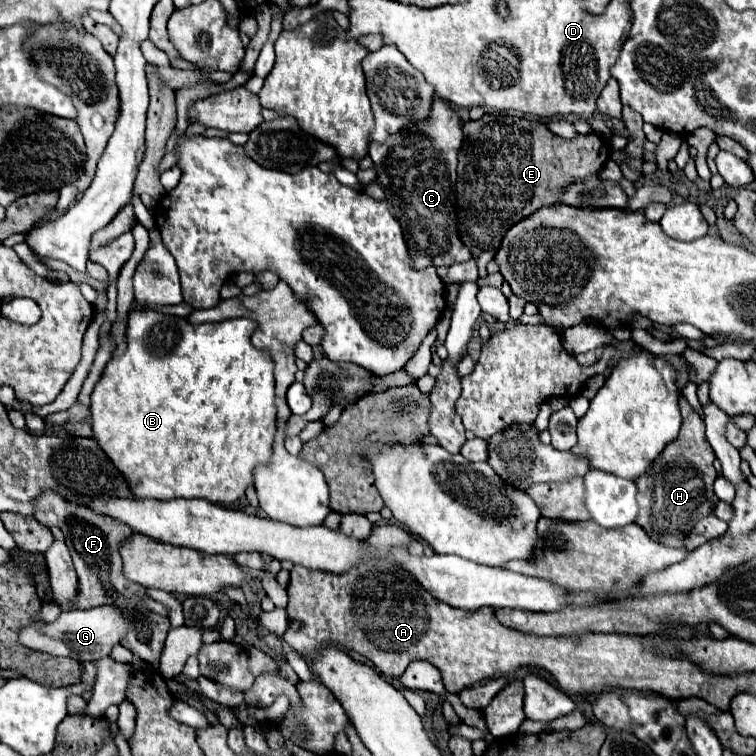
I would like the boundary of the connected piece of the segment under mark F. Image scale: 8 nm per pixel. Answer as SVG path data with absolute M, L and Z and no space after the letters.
M47 493L37 499L35 519L45 527L53 527L53 525L59 527L65 535L65 543L71 551L77 579L79 579L77 595L71 605L75 605L79 609L101 607L101 605L113 605L113 607L121 609L129 621L127 635L123 637L121 645L127 647L131 653L139 655L145 663L159 657L163 651L165 637L169 633L169 619L147 609L145 607L145 599L147 599L145 587L141 587L135 581L129 581L123 575L123 561L121 561L119 549L125 541L131 539L131 535L133 535L131 527L123 525L111 517L97 515L95 511L91 511L87 507L67 503L63 497L59 497L55 493Z

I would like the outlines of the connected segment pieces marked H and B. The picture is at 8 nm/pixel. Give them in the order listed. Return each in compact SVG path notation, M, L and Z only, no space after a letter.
M681 399L681 413L683 425L679 437L669 443L649 471L637 479L639 517L635 523L641 525L653 541L667 547L683 547L683 541L693 525L701 517L709 515L719 501L713 493L713 481L717 479L717 471L713 467L715 453L711 445L707 445L703 421L685 399Z
M131 311L129 313L129 323L125 331L127 339L127 349L123 355L113 357L99 383L95 385L91 393L91 427L93 427L93 437L97 443L105 449L109 459L119 465L119 471L127 477L131 483L131 491L135 493L137 499L207 499L211 503L233 503L239 497L245 495L245 489L253 483L253 469L257 465L267 465L271 463L273 455L273 441L277 433L277 409L275 409L275 379L273 379L273 367L275 363L271 361L271 353L261 351L253 347L251 335L255 333L257 323L251 319L227 319L221 323L201 323L201 325L191 325L185 317L175 317L175 315L165 315L159 311Z

